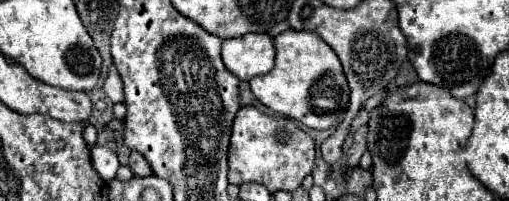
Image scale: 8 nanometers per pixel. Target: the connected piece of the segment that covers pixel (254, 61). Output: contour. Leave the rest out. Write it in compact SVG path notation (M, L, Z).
M249 33L235 39L225 39L221 59L225 67L241 81L249 81L257 75L265 75L273 67L275 49L269 35Z

